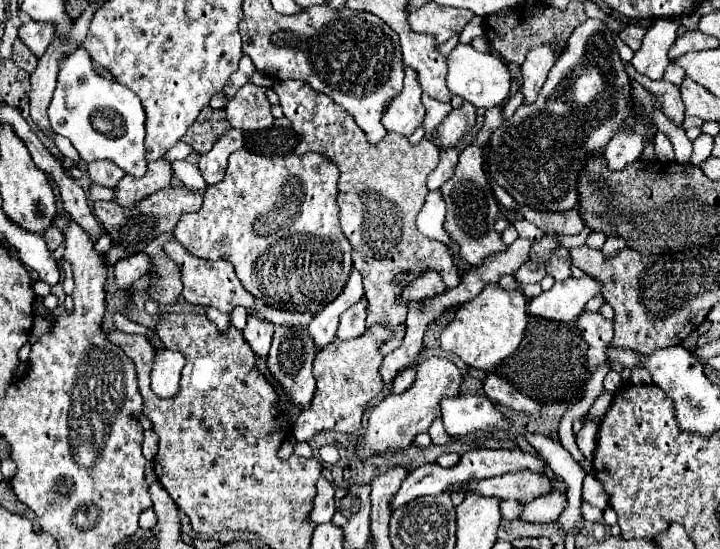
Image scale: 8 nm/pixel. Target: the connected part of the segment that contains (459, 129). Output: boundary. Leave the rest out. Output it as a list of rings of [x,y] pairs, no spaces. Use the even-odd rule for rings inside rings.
[[[464,102],[462,108],[458,110],[452,110],[434,130],[434,138],[440,142],[440,150],[456,146],[460,138],[474,126],[474,122],[476,122],[476,108],[470,102]]]

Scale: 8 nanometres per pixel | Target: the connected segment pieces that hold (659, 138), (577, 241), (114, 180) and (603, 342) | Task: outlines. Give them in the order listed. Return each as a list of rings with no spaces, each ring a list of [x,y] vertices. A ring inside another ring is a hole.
[[[658,132],[654,138],[654,152],[656,152],[656,158],[660,162],[672,162],[674,160],[674,148],[672,148],[668,136],[664,136],[662,132]]]
[[[584,226],[582,232],[576,236],[566,236],[566,234],[556,234],[556,232],[552,232],[552,236],[558,238],[560,248],[574,248],[584,245],[590,232],[592,231],[587,226]]]
[[[90,162],[88,164],[88,176],[98,186],[116,188],[116,184],[122,180],[124,172],[114,162]]]
[[[582,312],[578,318],[578,330],[588,342],[588,366],[590,372],[596,370],[600,362],[606,362],[606,346],[614,338],[612,320],[604,318],[600,312]]]

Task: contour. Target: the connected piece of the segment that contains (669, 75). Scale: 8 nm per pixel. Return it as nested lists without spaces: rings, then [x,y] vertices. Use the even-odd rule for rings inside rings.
[[[670,62],[670,66],[668,66],[668,68],[666,68],[666,72],[664,72],[664,80],[666,80],[666,82],[670,82],[670,84],[680,86],[680,84],[682,84],[682,80],[684,80],[684,70],[682,70],[678,64]]]

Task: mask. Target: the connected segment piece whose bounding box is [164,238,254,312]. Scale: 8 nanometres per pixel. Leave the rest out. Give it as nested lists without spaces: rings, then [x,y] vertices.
[[[172,238],[172,242],[168,240],[168,242],[164,244],[164,252],[166,252],[168,258],[172,258],[172,260],[178,264],[178,268],[180,268],[180,276],[182,276],[182,284],[184,284],[182,296],[184,296],[184,300],[186,300],[188,304],[202,306],[202,308],[214,306],[214,308],[218,308],[220,312],[232,312],[236,306],[252,308],[254,298],[252,298],[252,294],[248,294],[248,292],[240,286],[240,280],[236,278],[230,262],[224,262],[224,260],[212,262],[212,260],[196,258],[196,256],[192,256],[178,240],[174,240],[174,238]]]

